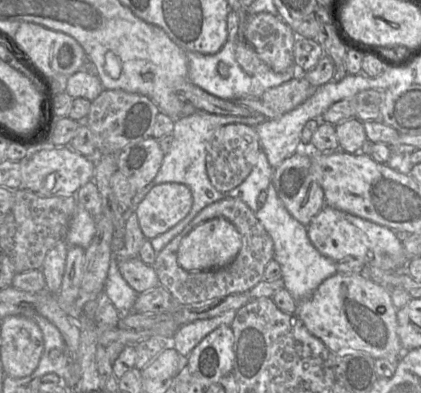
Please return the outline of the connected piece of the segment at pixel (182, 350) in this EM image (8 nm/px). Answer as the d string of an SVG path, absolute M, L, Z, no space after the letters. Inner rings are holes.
M228 310L213 318L201 319L179 327L168 347L187 357L202 339L220 326L230 326L237 310Z

